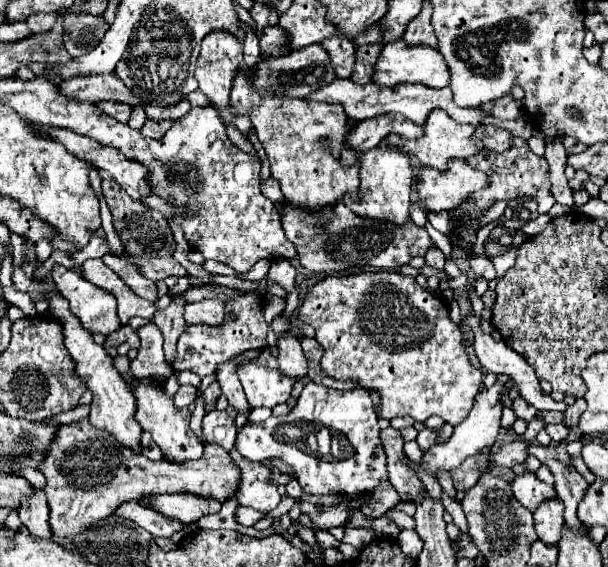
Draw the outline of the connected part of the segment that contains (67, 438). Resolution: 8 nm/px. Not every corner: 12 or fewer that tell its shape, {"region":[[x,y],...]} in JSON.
{"region":[[60,426],[40,470],[54,538],[124,500],[188,492],[226,502],[240,468],[208,443],[152,462],[92,428]]}

